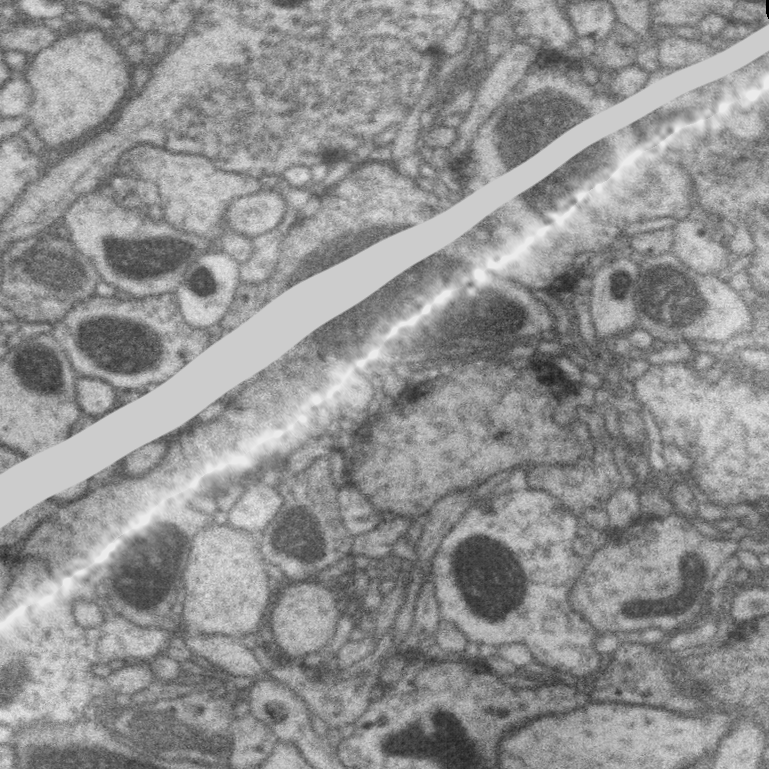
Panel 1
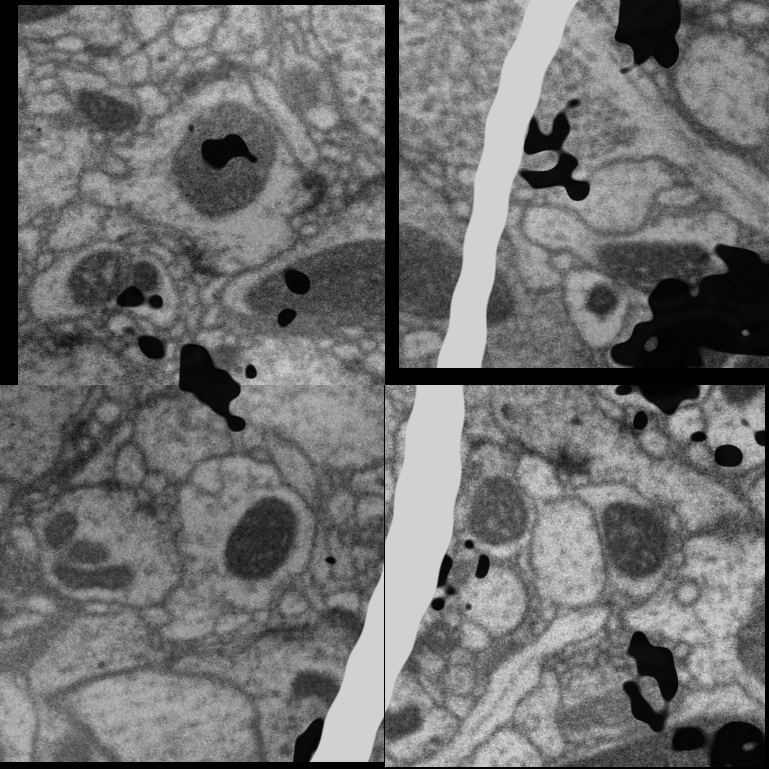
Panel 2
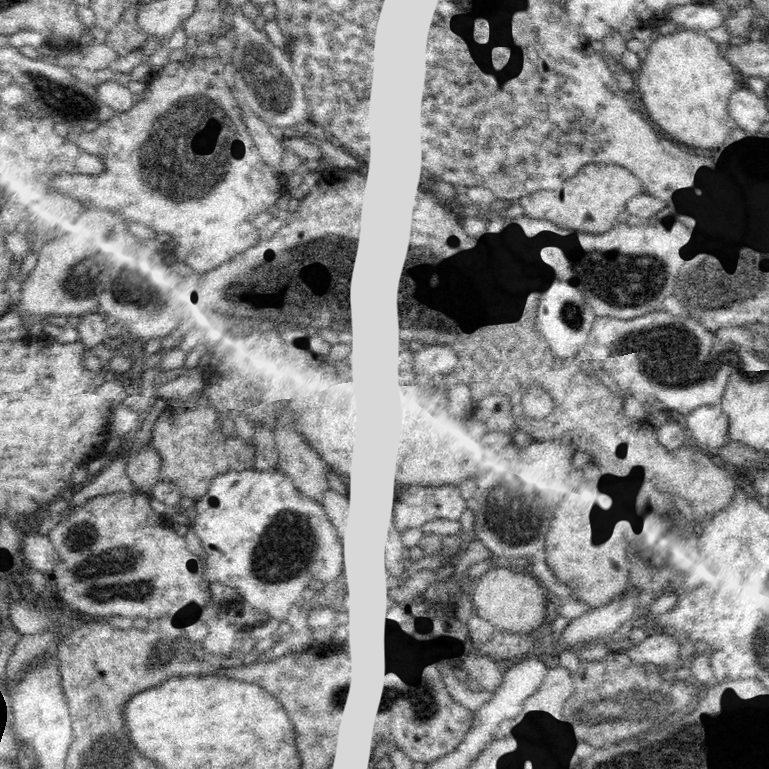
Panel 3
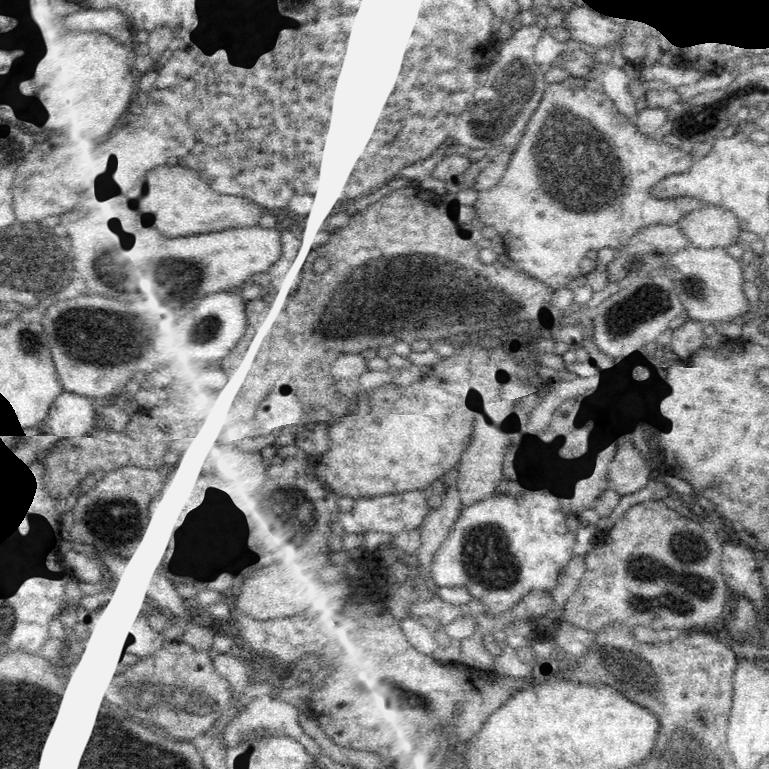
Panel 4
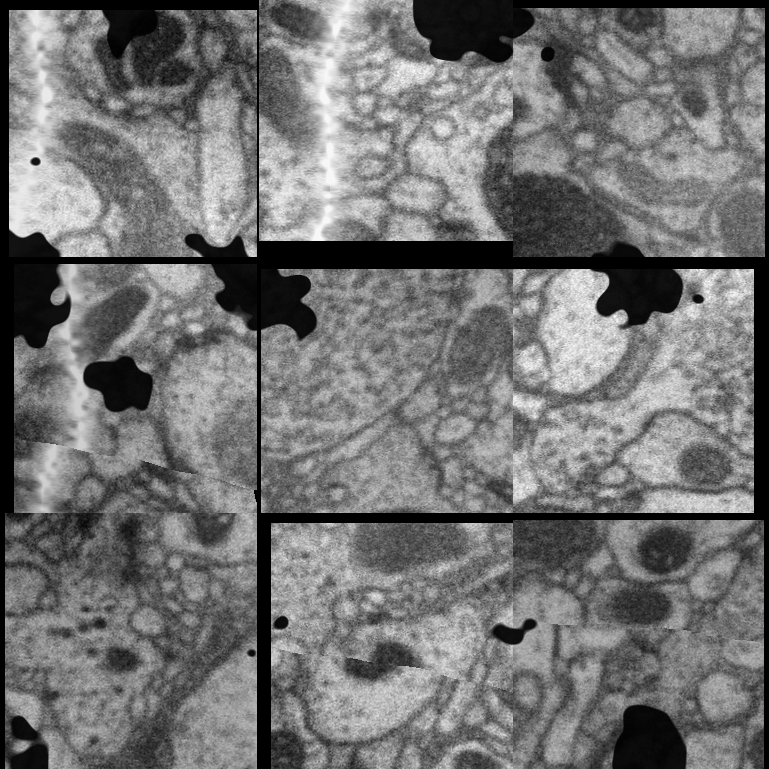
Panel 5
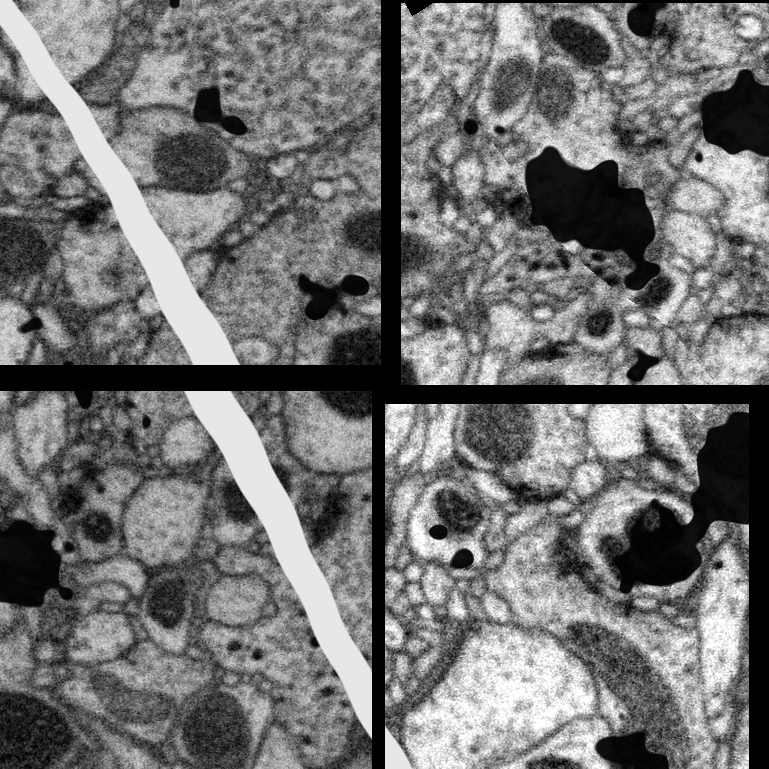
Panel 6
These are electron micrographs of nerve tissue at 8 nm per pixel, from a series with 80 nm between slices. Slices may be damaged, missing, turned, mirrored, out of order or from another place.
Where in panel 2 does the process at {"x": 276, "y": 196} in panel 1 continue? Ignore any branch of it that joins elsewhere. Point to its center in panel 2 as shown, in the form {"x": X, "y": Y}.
{"x": 669, "y": 263}

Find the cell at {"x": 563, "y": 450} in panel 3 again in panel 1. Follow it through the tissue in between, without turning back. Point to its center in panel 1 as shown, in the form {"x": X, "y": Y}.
{"x": 260, "y": 505}

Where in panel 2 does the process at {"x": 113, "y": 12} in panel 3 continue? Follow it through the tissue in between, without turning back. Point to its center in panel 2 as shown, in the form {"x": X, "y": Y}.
{"x": 153, "y": 13}

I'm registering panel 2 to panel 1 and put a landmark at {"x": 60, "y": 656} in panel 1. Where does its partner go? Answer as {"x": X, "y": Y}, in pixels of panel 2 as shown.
{"x": 717, "y": 637}

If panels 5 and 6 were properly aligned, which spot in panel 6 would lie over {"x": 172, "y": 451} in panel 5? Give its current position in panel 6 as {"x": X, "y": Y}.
{"x": 648, "y": 432}

